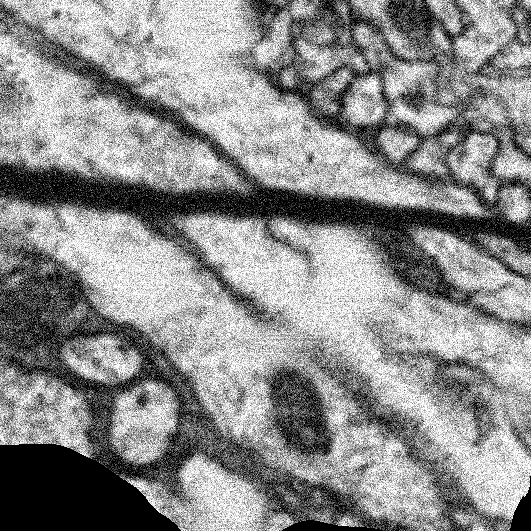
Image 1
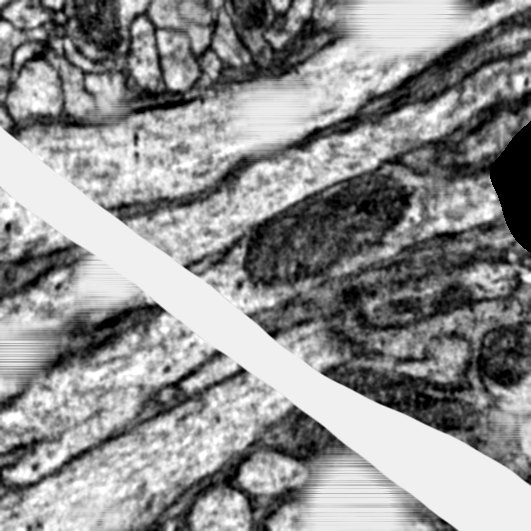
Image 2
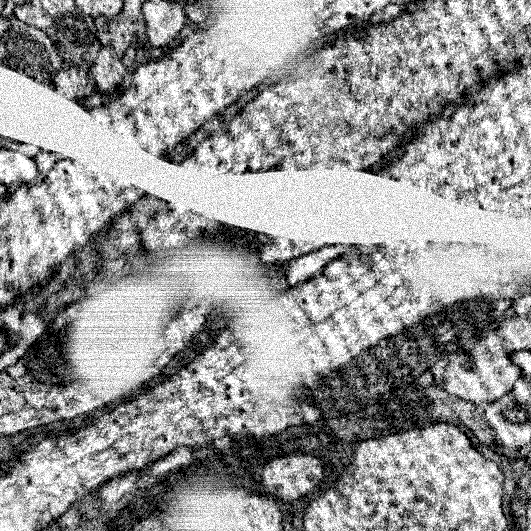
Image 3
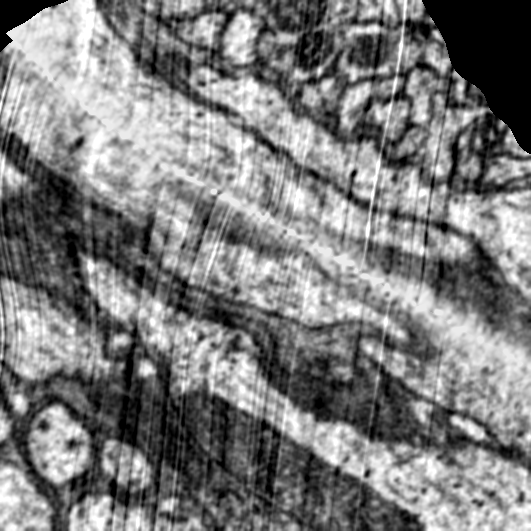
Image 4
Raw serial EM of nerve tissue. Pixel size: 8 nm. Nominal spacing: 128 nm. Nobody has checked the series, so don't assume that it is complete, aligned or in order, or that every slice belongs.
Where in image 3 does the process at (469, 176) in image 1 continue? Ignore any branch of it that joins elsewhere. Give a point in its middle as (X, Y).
(4, 165)

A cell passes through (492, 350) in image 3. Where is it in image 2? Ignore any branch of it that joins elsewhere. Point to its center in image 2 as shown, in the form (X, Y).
(522, 364)

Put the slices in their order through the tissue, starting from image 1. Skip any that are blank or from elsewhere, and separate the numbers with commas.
1, 2, 4, 3

